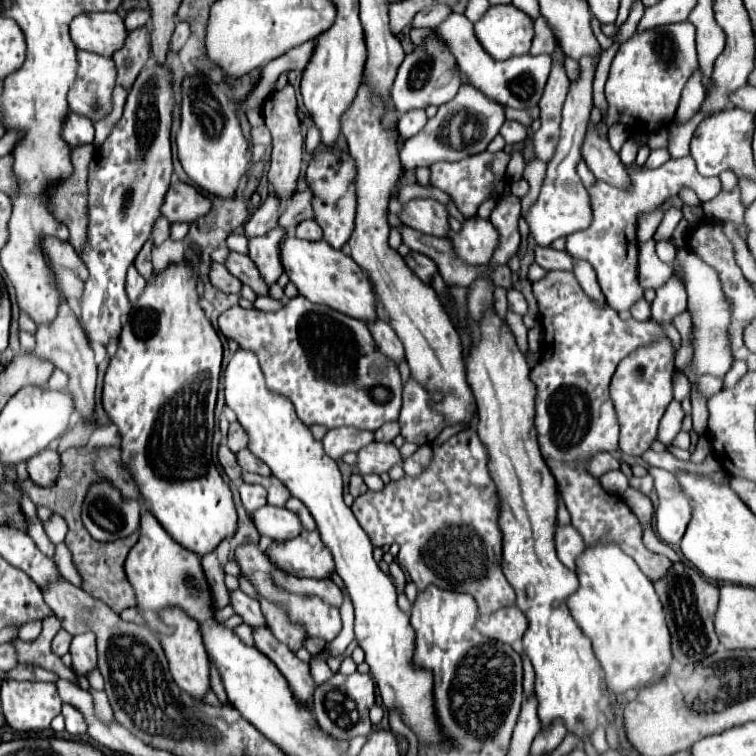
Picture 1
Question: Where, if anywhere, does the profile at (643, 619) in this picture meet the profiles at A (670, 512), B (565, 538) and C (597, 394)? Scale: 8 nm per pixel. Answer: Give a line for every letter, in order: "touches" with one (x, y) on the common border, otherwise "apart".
A: apart
B: touches (577, 557)
C: touches (624, 553)

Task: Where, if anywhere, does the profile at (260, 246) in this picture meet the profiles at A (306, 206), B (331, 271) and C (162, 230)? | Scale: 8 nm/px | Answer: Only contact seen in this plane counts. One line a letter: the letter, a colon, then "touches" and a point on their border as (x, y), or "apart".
A: touches (282, 227)
B: touches (278, 253)
C: apart

